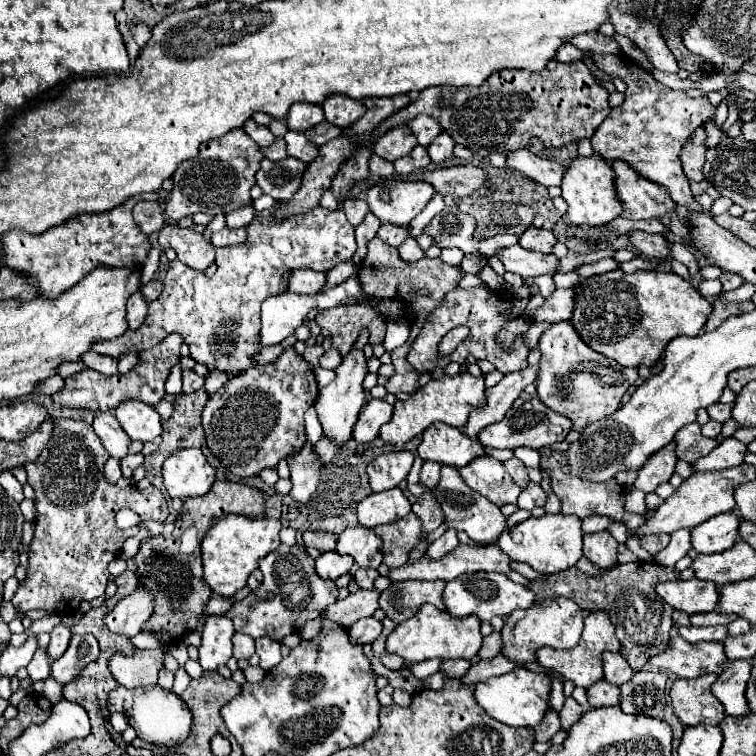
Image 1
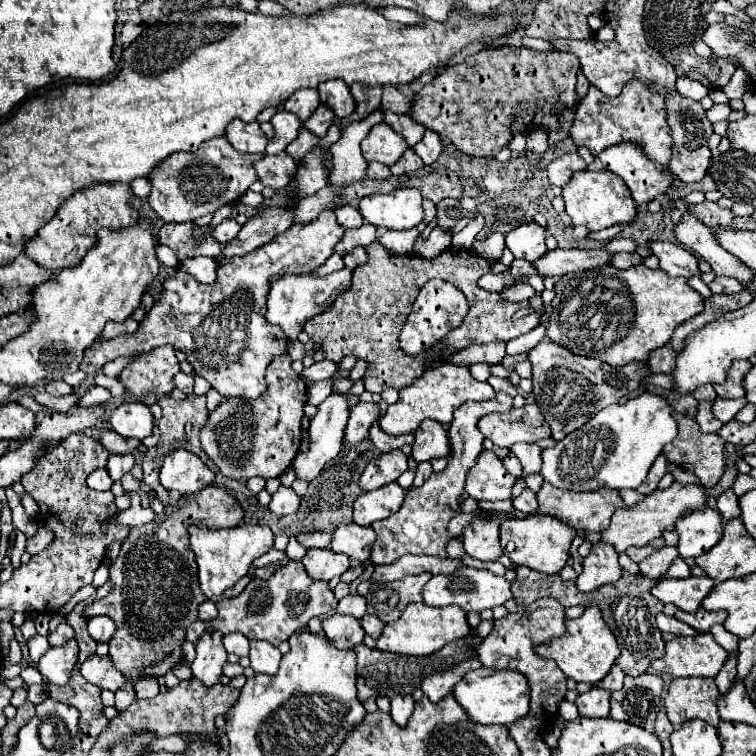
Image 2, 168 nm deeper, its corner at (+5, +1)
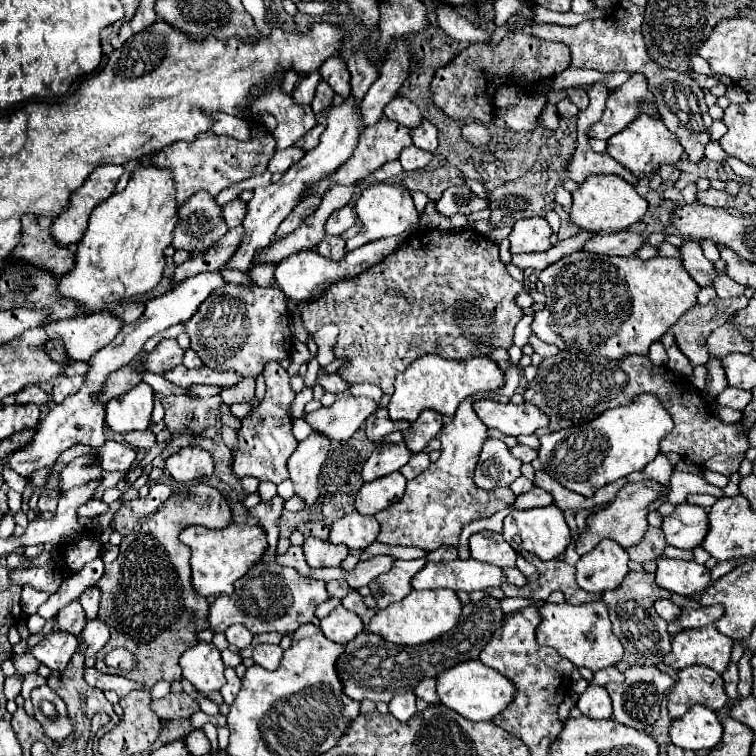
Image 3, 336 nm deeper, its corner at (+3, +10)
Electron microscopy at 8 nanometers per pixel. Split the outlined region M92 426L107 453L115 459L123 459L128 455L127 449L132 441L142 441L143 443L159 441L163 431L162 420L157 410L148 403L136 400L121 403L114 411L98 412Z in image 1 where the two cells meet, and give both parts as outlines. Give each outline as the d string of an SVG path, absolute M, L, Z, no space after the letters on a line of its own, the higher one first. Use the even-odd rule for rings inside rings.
M127 401L119 404L113 412L132 441L159 441L163 431L162 420L157 410L148 403Z
M113 411L98 412L92 426L110 457L123 459L128 455L127 449L129 449L132 439L128 438L127 433L123 431Z

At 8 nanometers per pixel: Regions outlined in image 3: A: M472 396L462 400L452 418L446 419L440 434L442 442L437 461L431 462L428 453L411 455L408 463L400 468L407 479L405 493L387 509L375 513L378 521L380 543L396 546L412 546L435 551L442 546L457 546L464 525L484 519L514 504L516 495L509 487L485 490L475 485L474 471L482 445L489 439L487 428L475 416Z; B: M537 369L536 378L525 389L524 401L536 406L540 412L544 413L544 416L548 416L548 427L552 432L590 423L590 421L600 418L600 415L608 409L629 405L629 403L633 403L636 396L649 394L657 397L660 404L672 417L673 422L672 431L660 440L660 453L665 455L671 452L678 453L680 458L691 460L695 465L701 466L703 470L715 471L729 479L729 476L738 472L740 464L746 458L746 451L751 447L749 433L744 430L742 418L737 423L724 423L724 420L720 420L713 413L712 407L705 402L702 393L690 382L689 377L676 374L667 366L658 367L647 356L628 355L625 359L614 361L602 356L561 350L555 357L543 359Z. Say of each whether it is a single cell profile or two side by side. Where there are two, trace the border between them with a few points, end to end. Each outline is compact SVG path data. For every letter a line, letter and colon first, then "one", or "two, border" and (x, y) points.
A: two, border (430, 461), (428, 466), (418, 475), (407, 480)
B: one

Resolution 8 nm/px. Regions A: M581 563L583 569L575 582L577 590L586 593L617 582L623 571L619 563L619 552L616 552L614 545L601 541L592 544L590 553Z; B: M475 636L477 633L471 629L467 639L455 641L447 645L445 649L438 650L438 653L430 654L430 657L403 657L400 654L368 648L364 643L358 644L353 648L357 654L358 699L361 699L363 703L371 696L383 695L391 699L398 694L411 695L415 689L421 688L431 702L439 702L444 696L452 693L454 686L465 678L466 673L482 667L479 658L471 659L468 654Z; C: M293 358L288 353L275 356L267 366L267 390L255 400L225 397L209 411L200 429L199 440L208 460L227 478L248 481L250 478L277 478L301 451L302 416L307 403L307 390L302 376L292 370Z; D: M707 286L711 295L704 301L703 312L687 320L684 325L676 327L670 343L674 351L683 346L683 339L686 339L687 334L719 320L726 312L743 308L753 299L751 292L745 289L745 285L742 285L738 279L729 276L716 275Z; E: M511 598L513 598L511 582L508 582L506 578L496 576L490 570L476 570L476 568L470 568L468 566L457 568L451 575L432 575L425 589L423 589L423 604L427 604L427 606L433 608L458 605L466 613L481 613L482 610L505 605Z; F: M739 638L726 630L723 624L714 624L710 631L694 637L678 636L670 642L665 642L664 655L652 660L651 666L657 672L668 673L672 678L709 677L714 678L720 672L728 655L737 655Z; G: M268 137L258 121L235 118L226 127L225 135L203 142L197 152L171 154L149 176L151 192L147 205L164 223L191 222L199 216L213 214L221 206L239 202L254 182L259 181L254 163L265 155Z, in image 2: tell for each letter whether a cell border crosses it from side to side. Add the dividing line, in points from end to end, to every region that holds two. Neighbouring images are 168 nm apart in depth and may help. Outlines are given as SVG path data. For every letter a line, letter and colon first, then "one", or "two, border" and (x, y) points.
A: one
B: two, border (470, 658), (427, 675), (421, 681), (420, 687)
C: one
D: two, border (744, 289), (735, 293), (711, 293)
E: one
F: two, border (709, 631), (719, 643), (729, 654)
G: two, border (225, 134), (225, 138), (236, 149), (262, 155)

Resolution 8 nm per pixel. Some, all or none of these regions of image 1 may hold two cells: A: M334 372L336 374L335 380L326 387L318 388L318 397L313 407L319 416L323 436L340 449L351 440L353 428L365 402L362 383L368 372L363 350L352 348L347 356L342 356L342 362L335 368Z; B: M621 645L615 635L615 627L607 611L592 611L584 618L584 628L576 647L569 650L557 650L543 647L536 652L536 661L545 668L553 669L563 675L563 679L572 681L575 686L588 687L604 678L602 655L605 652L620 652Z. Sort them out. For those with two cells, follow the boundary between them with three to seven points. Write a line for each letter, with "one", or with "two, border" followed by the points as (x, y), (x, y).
A: one
B: one

